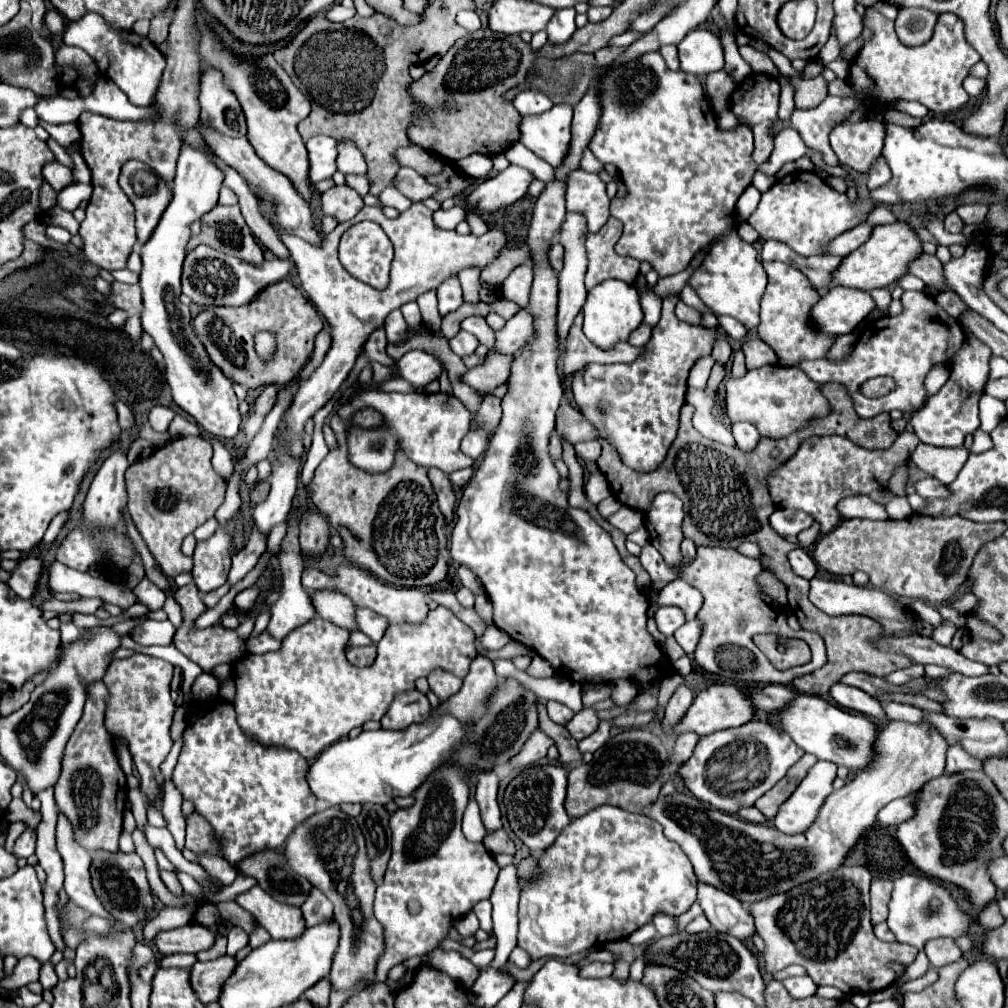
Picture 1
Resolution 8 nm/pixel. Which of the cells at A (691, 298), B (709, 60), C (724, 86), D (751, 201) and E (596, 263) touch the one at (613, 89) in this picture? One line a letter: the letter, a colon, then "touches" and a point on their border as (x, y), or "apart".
A: touches (697, 294)
B: touches (690, 74)
C: touches (708, 99)
D: touches (738, 199)
E: touches (624, 255)

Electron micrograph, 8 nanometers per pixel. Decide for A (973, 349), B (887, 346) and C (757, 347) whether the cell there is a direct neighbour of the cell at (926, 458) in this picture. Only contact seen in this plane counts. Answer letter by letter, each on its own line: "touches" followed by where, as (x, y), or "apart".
A: touches (940, 446)
B: apart
C: apart

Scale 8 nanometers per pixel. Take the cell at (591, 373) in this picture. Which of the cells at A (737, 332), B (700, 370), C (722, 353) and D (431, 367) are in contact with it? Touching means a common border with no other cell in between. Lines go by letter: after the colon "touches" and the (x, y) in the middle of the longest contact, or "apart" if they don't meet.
A: touches (724, 330)
B: touches (692, 366)
C: touches (715, 339)
D: apart

